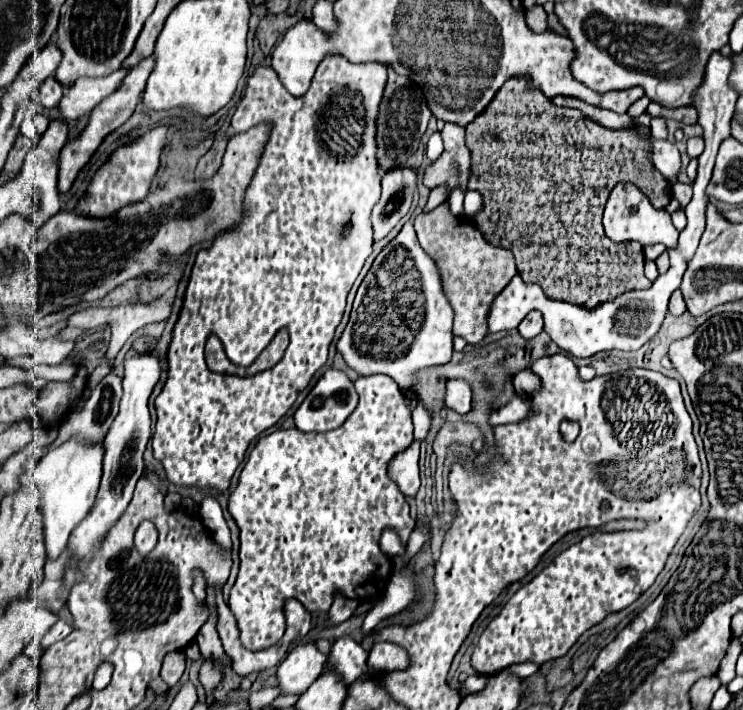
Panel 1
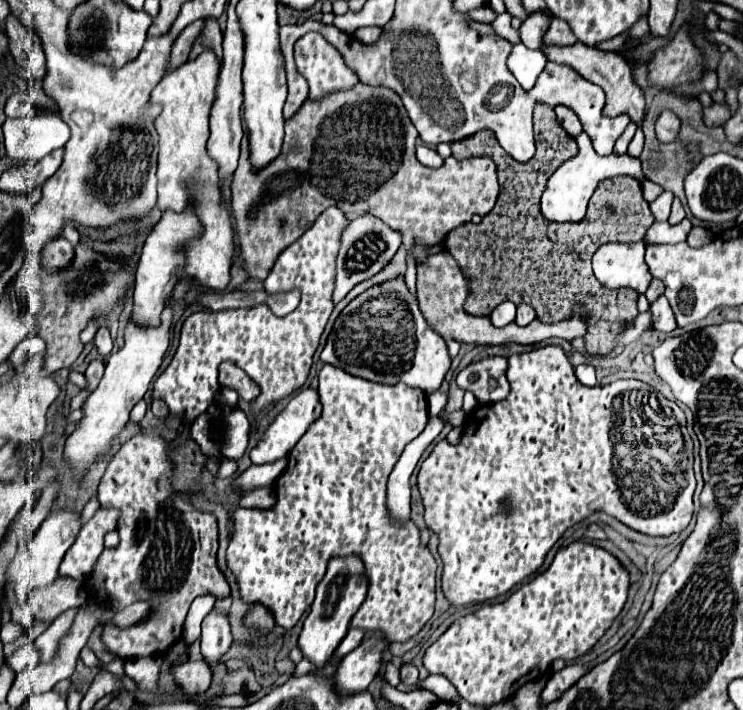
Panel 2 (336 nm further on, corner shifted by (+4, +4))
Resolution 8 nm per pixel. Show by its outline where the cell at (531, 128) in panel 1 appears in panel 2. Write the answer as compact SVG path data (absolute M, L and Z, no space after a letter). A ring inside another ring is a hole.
M536 105L534 109L534 135L536 135L536 155L528 163L518 163L510 155L504 153L504 149L496 143L494 135L490 131L480 131L466 141L452 143L452 155L456 159L468 159L468 157L490 157L496 163L498 169L498 183L500 183L500 195L494 205L494 209L482 219L482 223L466 223L456 227L446 237L446 251L456 259L460 265L464 277L468 277L468 301L464 303L464 311L472 315L490 315L492 309L504 301L512 301L516 305L528 303L534 307L536 317L542 323L558 323L568 319L568 313L572 305L582 303L588 309L588 333L586 333L586 351L590 355L608 355L612 353L616 345L616 333L628 325L628 321L636 319L636 299L638 293L634 289L608 289L598 283L598 279L592 273L590 259L596 253L600 245L606 243L634 243L642 241L648 227L654 223L654 217L650 213L648 203L642 197L642 185L634 177L612 177L598 185L594 191L588 213L580 223L554 223L546 221L546 217L540 211L540 195L544 191L544 183L548 177L570 157L576 155L578 145L576 141L564 133L560 123L556 121L556 113L548 105Z

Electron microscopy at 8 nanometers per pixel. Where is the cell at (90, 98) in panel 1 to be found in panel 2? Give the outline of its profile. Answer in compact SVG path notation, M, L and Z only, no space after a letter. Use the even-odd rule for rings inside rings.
M56 111L32 119L6 119L4 123L6 155L24 165L36 165L54 149L64 147L68 139L70 129Z

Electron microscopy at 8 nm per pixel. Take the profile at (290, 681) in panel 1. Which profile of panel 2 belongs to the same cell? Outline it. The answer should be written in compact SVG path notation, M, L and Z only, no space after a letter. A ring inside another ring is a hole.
M348 555L348 557L330 559L328 571L316 589L312 611L304 621L304 629L298 641L304 657L308 657L316 667L324 667L324 663L332 657L336 647L346 637L352 617L356 615L356 611L366 599L366 591L368 591L368 577L366 577L366 569L360 557Z

